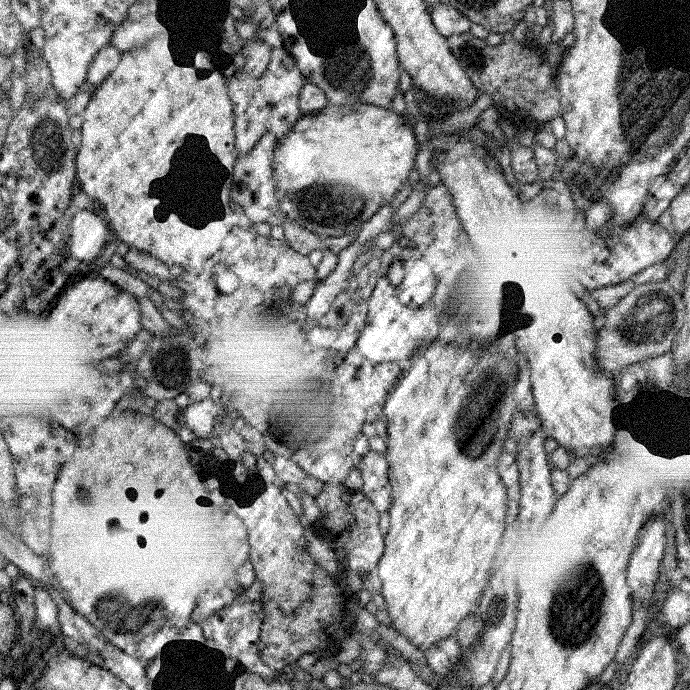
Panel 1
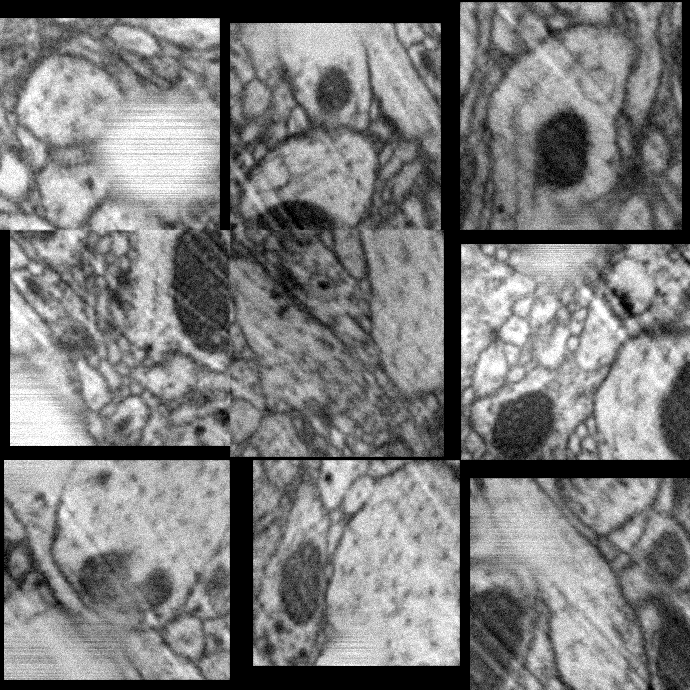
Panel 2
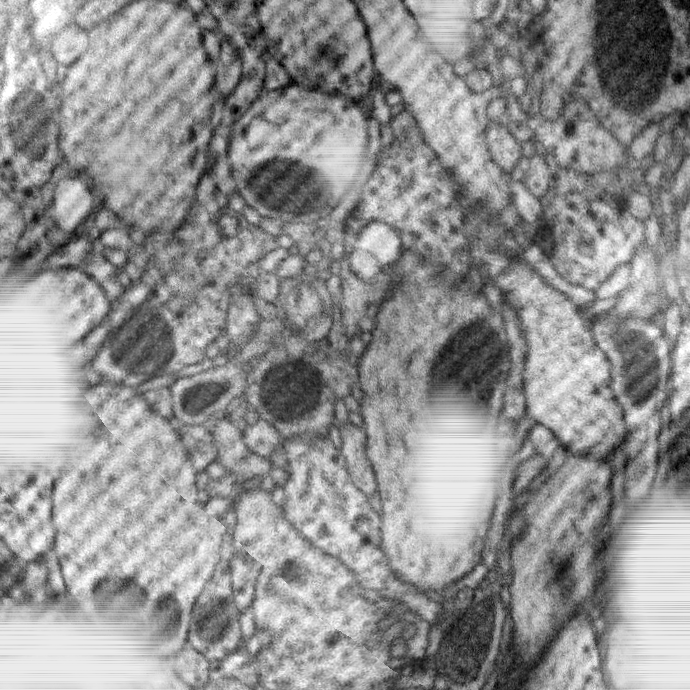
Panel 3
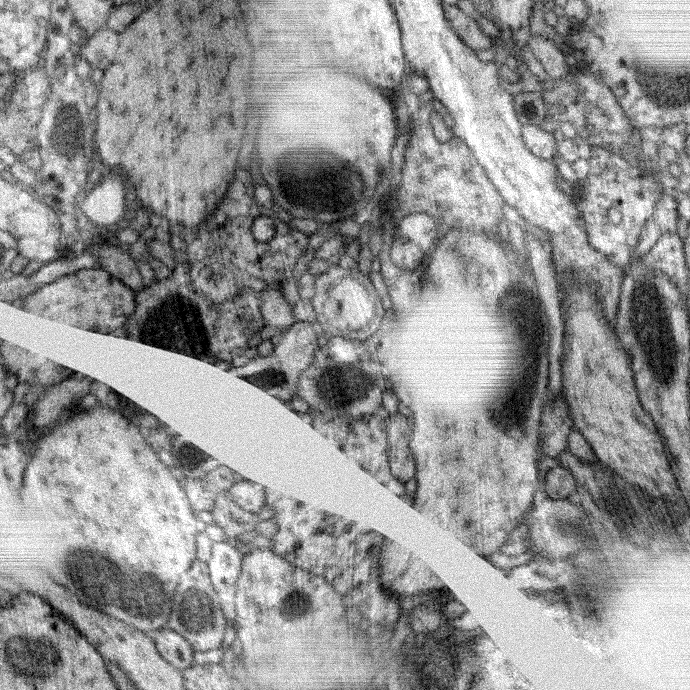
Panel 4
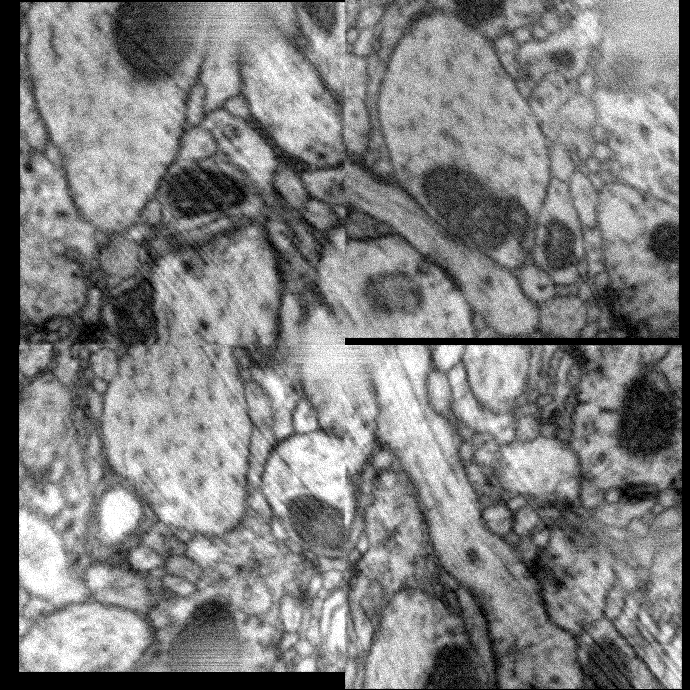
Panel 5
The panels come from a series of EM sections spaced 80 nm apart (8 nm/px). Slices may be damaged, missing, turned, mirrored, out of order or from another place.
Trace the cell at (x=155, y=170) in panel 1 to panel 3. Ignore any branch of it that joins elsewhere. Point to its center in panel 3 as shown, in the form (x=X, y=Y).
(x=136, y=110)

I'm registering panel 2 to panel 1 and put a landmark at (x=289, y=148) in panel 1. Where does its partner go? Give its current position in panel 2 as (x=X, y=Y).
(x=271, y=174)

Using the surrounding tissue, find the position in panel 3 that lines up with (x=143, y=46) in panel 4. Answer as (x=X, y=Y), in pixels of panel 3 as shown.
(x=105, y=43)

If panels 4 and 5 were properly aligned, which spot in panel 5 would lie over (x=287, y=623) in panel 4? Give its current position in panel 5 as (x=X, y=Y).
(x=656, y=257)

